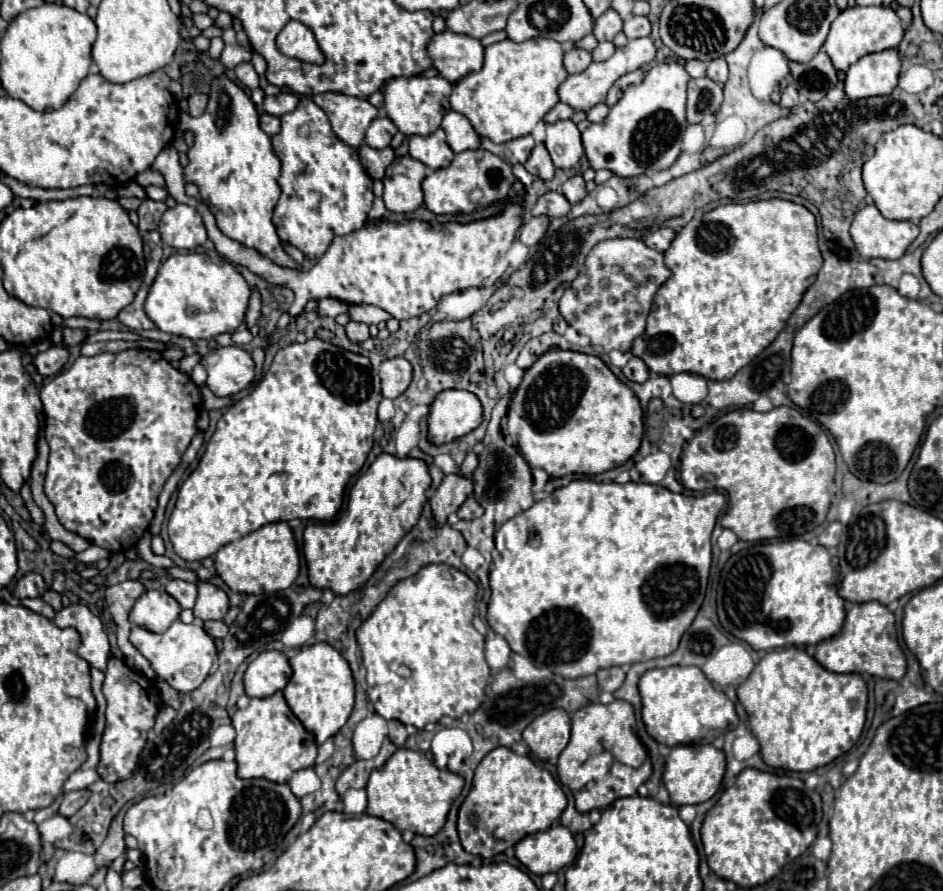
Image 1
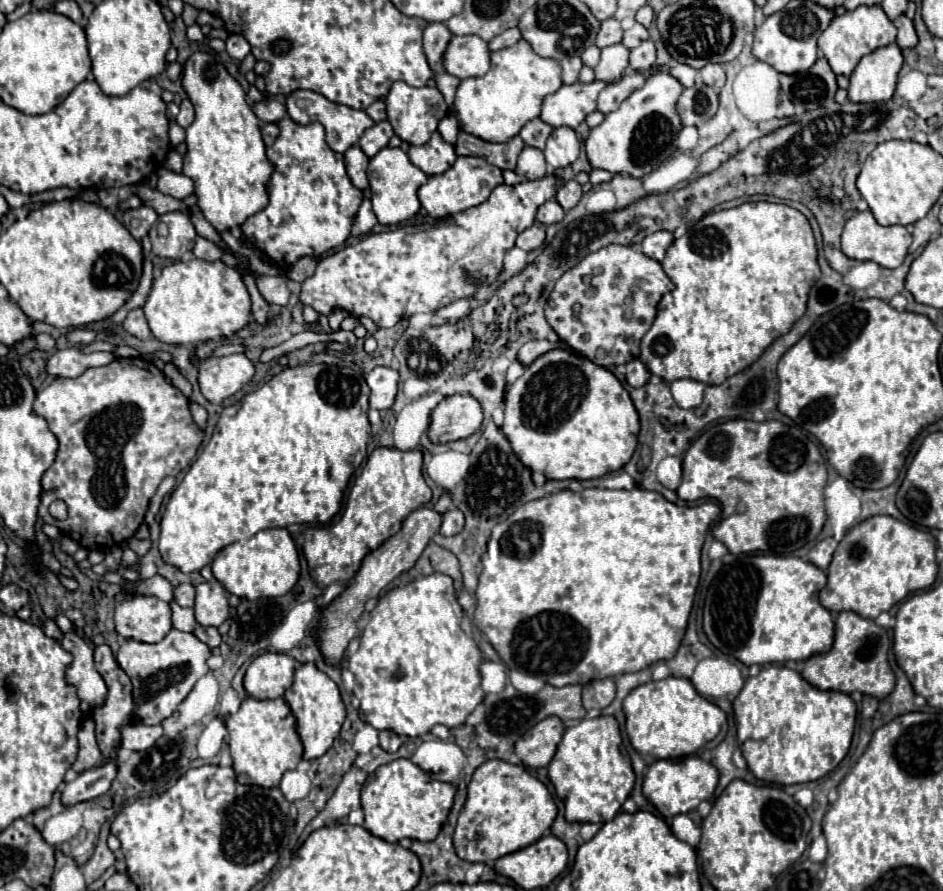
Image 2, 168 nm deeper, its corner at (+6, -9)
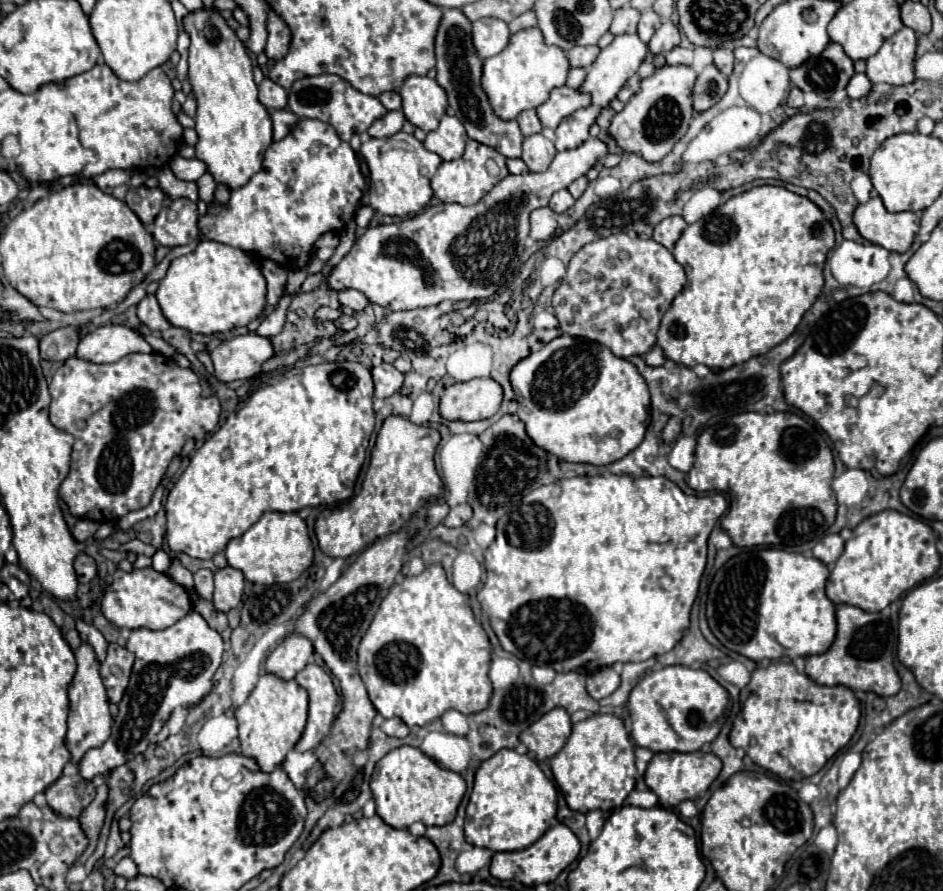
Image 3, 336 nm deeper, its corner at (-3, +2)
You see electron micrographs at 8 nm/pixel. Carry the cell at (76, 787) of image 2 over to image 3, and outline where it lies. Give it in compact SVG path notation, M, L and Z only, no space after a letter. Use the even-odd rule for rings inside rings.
M190 611L178 623L162 631L134 629L126 649L136 657L130 683L118 703L118 717L114 719L110 739L102 747L90 749L84 763L80 761L80 775L86 779L112 771L136 753L146 751L148 743L158 735L176 707L196 707L212 691L214 675L222 663L224 643L220 633L208 627L200 613Z

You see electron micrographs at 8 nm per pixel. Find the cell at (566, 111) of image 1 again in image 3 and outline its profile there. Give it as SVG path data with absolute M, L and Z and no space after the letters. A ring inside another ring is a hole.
M530 109L530 111L522 111L522 113L516 117L516 121L518 121L520 131L522 131L524 137L542 131L542 123L538 121L538 115L536 115L534 109Z

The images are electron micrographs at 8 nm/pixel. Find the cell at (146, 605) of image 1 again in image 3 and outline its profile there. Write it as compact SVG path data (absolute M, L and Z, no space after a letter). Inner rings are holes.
M152 567L132 569L132 571L116 569L114 581L106 587L104 597L102 597L102 613L112 625L120 629L122 627L126 629L138 629L138 627L166 629L190 611L192 611L192 601L190 601L188 591L176 581L172 581L166 573L158 573Z

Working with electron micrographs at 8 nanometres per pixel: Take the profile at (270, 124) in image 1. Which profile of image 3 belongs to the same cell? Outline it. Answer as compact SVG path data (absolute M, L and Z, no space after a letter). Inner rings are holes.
M278 109L278 111L272 111L272 129L274 129L274 135L272 139L274 141L280 141L284 139L290 129L298 123L298 117L294 113L290 113L290 109Z

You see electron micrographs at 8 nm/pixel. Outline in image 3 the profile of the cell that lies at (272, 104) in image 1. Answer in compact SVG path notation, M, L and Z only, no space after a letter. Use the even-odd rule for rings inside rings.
M264 79L260 83L260 103L268 109L268 111L274 111L274 109L284 109L286 107L286 101L288 101L288 93L284 87L280 87L278 83L274 83L272 79Z

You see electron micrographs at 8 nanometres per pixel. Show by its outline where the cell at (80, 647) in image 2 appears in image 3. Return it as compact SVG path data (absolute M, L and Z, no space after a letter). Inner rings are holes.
M82 643L76 651L76 675L74 683L70 685L68 699L70 699L70 711L68 711L68 733L66 733L66 749L70 751L70 763L78 765L84 753L92 747L100 747L110 737L112 717L110 717L110 701L106 695L106 689L102 685L102 677L98 673L98 661L94 657L94 651L90 645Z

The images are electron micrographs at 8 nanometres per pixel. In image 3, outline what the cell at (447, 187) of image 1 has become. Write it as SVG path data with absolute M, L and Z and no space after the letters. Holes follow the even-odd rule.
M468 141L466 143L466 151L460 159L454 161L444 161L434 177L432 177L432 189L434 195L438 199L442 199L444 203L460 203L460 205L474 205L478 203L500 179L504 179L508 175L506 169L506 157L502 157L502 153L498 153L496 149L482 145L478 141Z

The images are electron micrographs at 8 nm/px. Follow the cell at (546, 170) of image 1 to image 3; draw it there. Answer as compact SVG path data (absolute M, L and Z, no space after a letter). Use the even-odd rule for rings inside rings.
M542 133L524 137L522 141L522 161L528 165L530 171L546 171L550 161L554 159L556 147L548 141Z

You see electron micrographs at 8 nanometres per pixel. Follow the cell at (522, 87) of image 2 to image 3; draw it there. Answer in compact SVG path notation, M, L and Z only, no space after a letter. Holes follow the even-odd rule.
M530 27L514 33L502 53L484 59L482 89L486 89L490 105L494 113L498 113L498 117L516 119L520 111L536 109L538 105L548 101L550 91L566 83L568 69L570 65L564 51L554 45L546 45L542 31L538 27Z

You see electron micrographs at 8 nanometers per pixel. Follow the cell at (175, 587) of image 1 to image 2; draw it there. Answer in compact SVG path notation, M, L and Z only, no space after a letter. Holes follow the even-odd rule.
M179 584L173 594L175 594L175 602L183 608L191 608L195 604L195 588L191 584Z

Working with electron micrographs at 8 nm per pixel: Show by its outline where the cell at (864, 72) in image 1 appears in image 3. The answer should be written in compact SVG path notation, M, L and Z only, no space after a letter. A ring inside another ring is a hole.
M910 27L900 29L884 41L880 51L866 63L866 75L872 83L908 85L914 81L914 53L916 33Z

